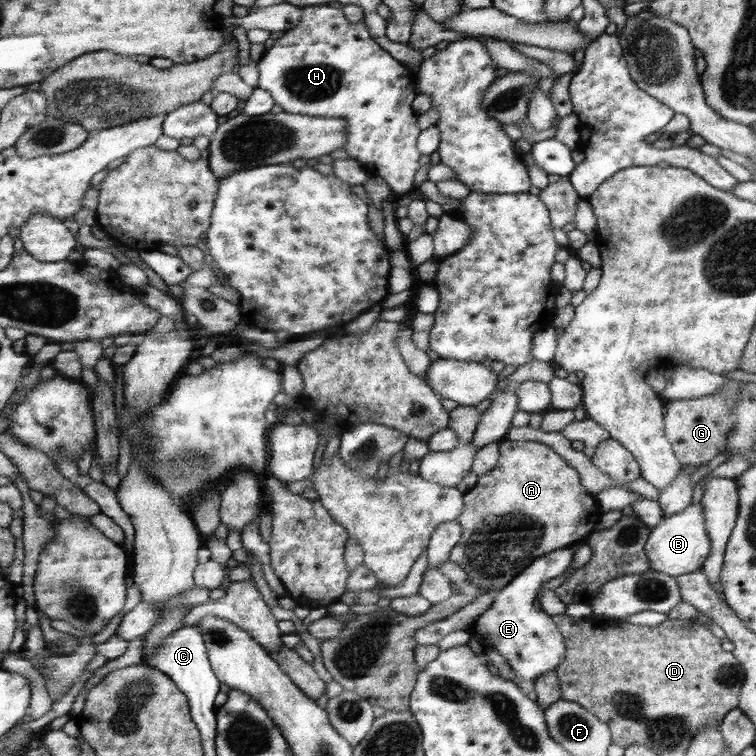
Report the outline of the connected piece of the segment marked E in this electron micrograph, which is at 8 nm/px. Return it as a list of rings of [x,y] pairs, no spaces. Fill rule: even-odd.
[[[580,546],[562,548],[536,558],[503,590],[495,593],[494,602],[470,626],[470,638],[478,640],[484,650],[497,651],[519,674],[521,680],[533,680],[555,668],[566,658],[564,638],[549,614],[534,606],[537,590],[548,581],[570,570],[573,557]]]

